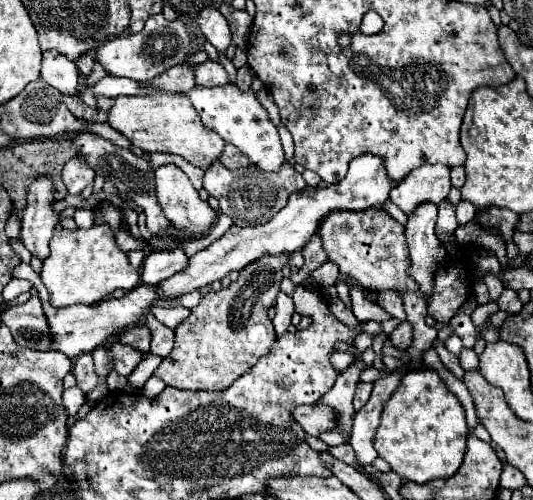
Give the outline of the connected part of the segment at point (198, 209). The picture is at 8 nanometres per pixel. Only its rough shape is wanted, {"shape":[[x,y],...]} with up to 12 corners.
{"shape":[[177,165],[155,171],[157,199],[175,229],[203,237],[217,221]]}

